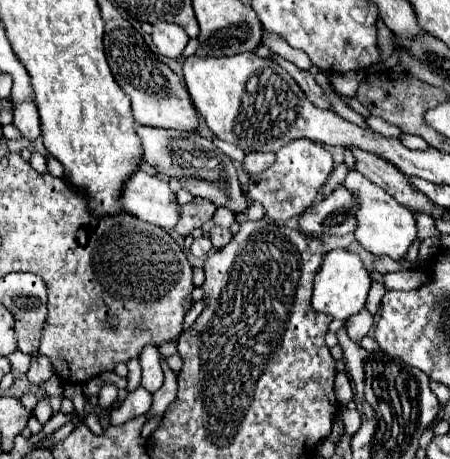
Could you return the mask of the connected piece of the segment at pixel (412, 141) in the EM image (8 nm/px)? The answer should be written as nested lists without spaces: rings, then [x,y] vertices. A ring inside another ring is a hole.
[[[403,134],[400,138],[402,144],[412,150],[427,150],[431,146],[419,136]]]

